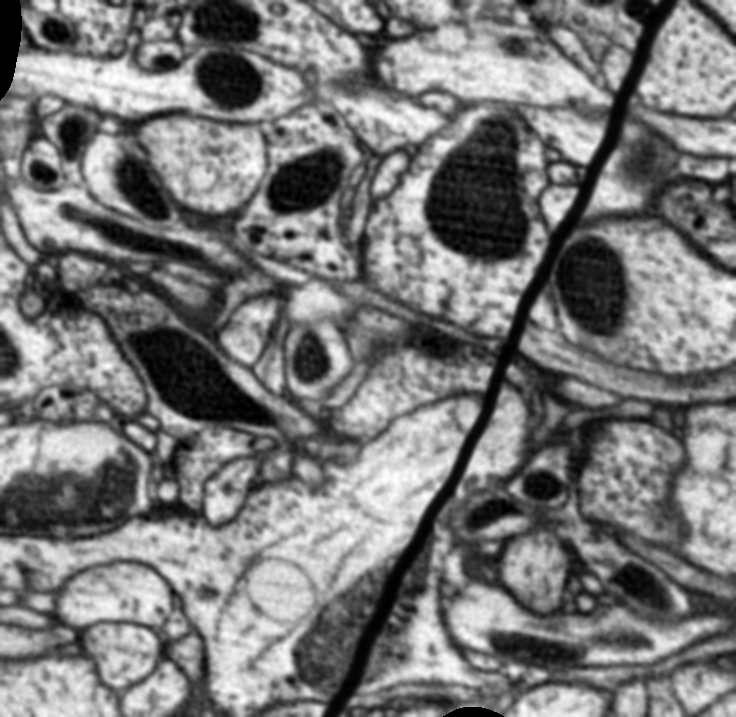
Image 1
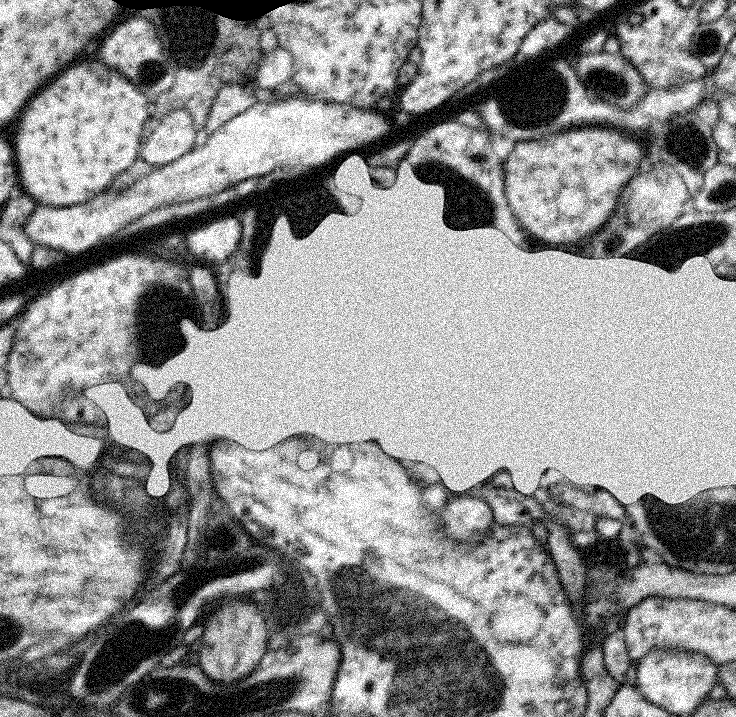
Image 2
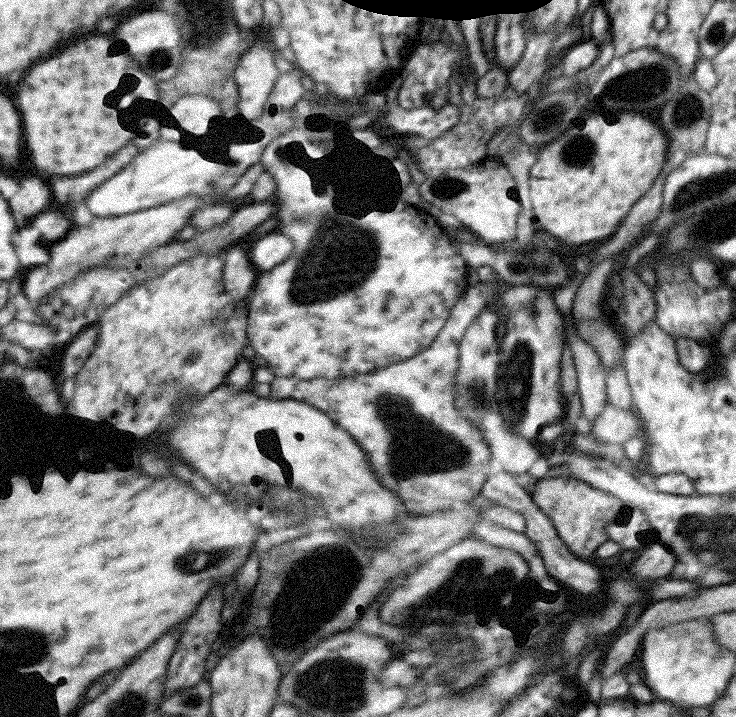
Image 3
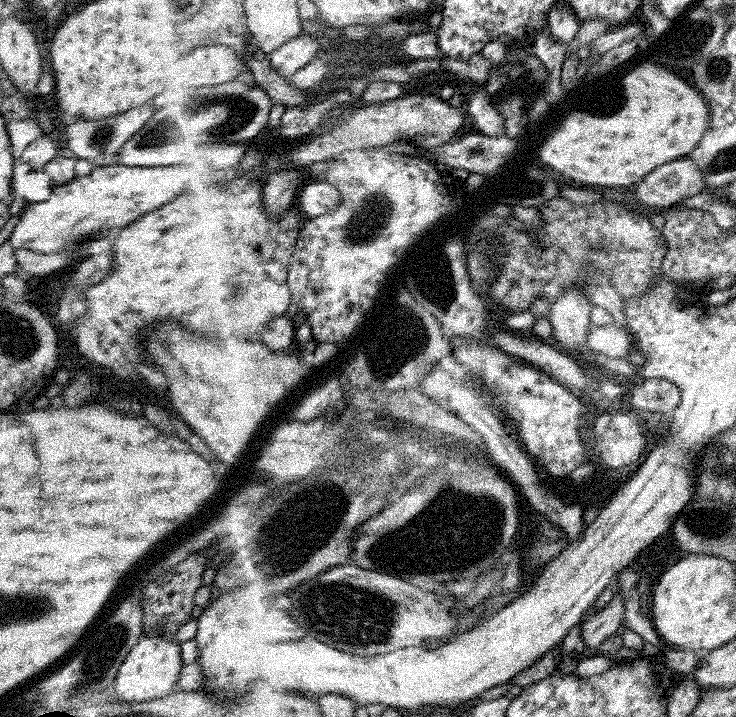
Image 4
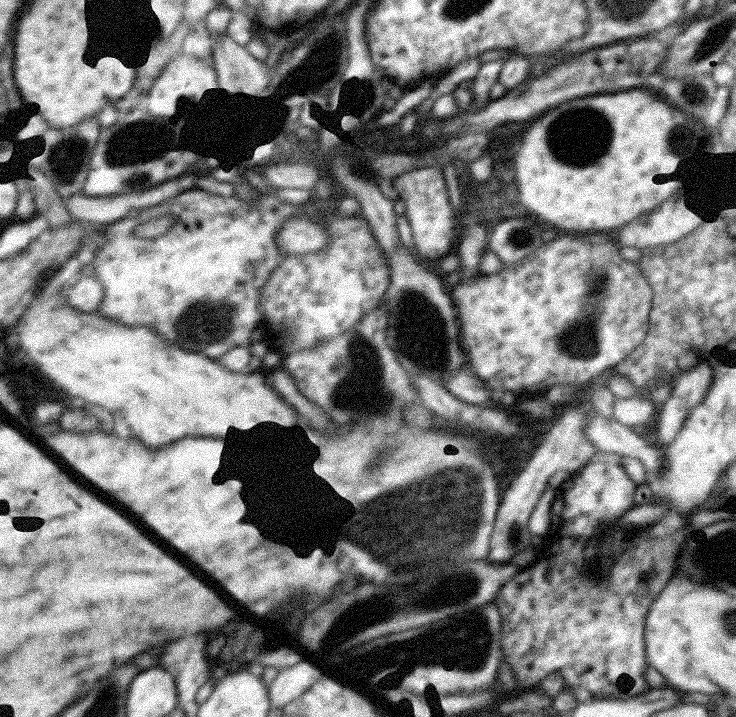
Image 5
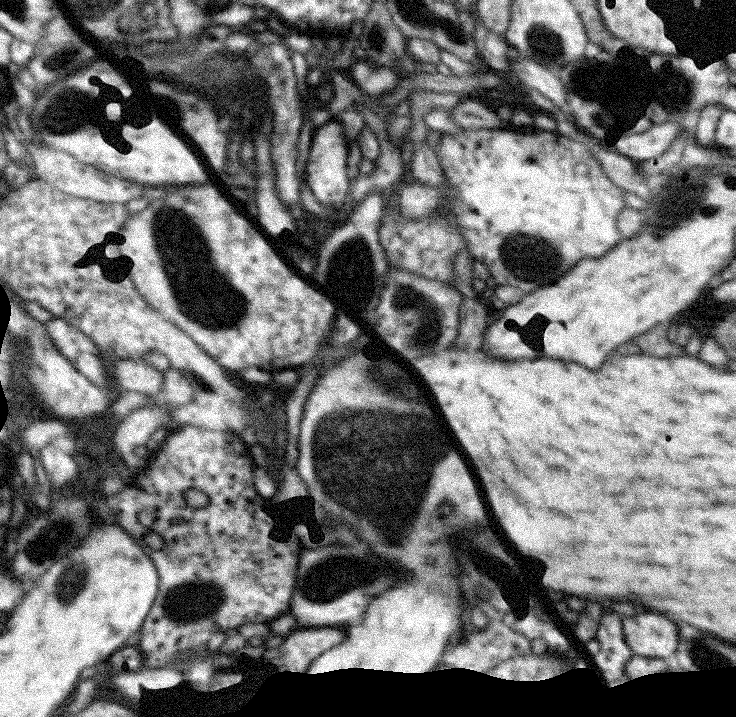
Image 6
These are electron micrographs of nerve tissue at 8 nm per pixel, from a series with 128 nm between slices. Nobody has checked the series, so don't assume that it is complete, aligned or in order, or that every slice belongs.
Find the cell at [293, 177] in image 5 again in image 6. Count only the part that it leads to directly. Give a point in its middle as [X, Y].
[470, 115]

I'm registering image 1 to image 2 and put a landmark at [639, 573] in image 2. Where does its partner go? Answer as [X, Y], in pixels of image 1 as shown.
[149, 543]

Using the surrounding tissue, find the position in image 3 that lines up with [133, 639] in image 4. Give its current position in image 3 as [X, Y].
[151, 711]

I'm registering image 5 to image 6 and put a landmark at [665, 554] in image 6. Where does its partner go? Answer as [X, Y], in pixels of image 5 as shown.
[119, 609]

